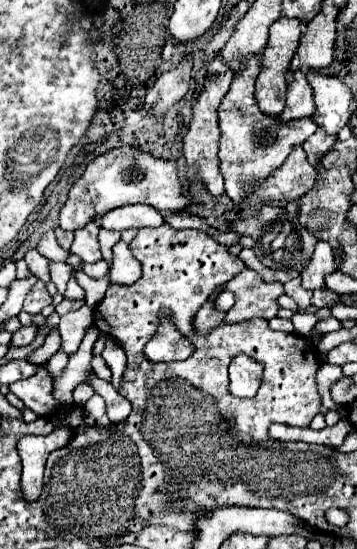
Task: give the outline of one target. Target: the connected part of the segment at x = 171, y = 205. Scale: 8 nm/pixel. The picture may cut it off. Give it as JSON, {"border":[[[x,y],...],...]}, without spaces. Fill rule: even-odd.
{"border":[[[130,146],[110,150],[94,158],[82,178],[68,192],[68,200],[60,210],[60,228],[74,232],[78,228],[84,228],[88,222],[98,220],[106,212],[128,204],[148,204],[158,212],[178,212],[188,206],[190,200],[182,196],[182,184],[176,172],[176,162],[154,158],[152,154],[144,154]]]}

